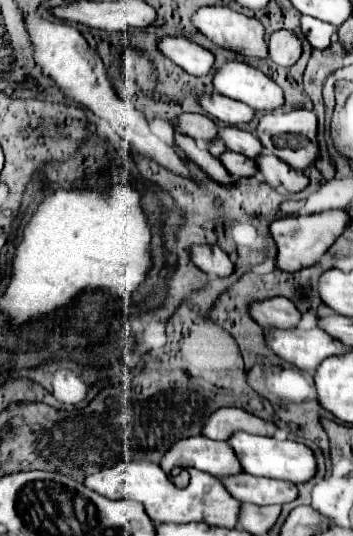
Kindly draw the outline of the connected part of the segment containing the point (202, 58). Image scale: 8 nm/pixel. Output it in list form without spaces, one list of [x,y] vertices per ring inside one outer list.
[[[163,38],[159,50],[193,76],[207,76],[215,64],[215,56],[207,48],[185,38]]]

